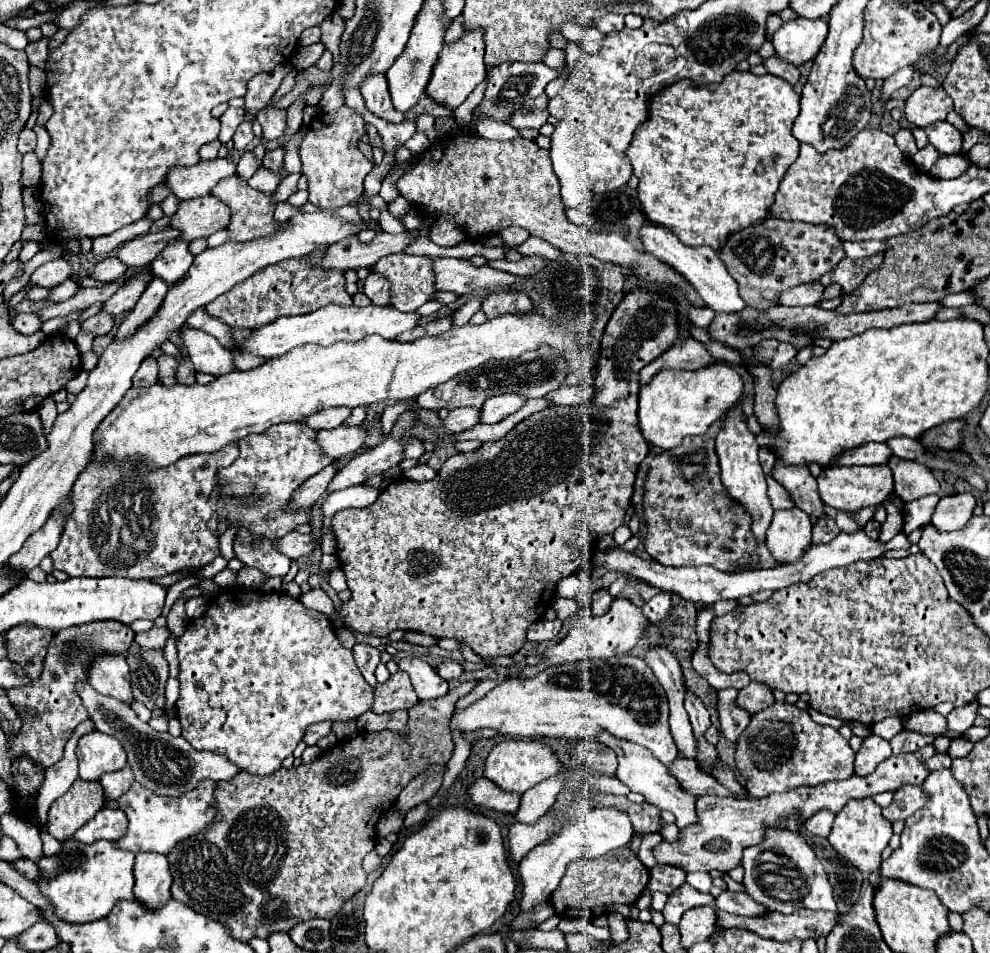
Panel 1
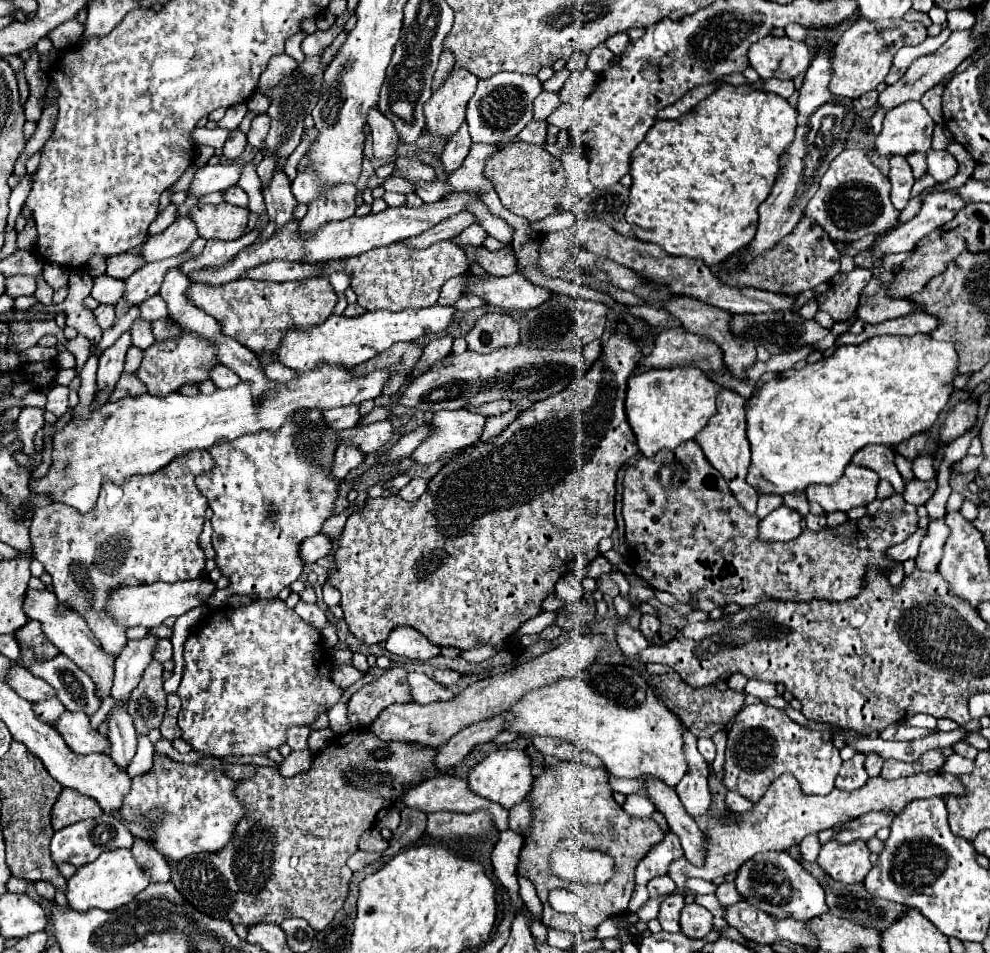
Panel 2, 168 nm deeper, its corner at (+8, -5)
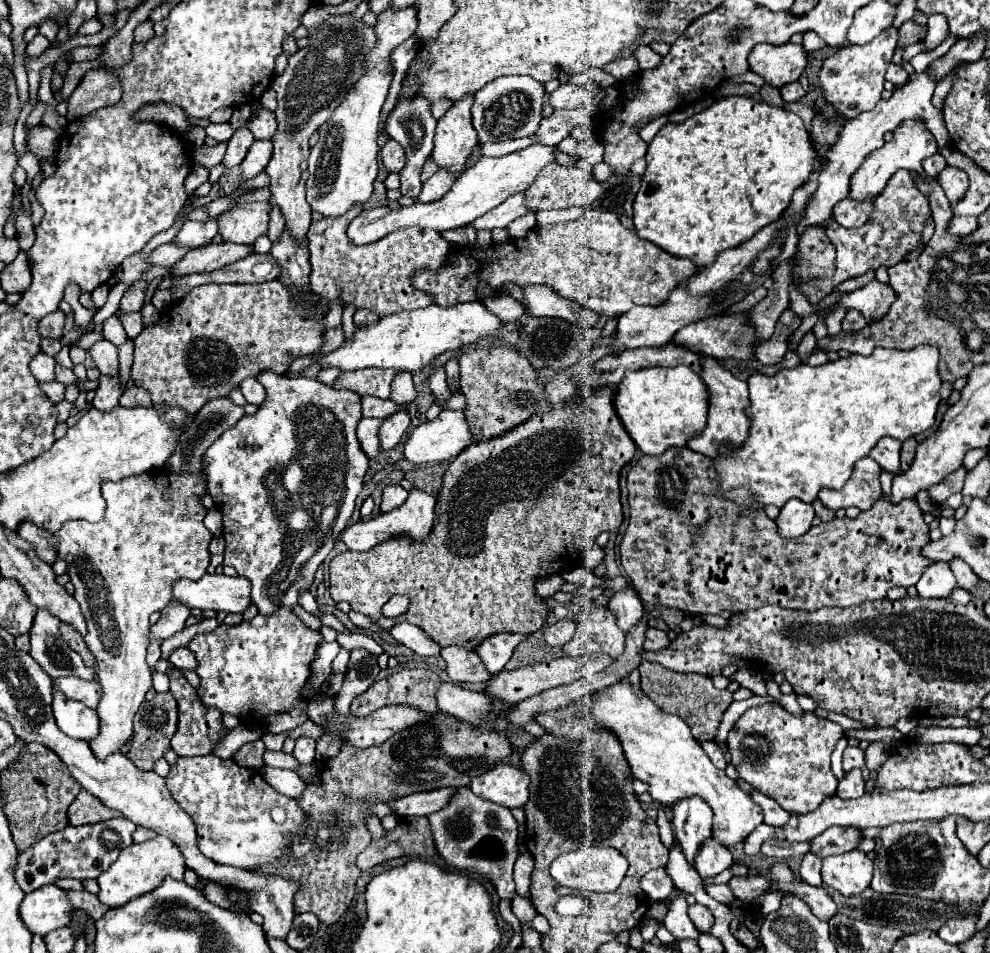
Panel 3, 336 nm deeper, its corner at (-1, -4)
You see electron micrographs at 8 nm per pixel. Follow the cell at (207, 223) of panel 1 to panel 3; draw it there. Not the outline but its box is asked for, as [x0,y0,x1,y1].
[216,202,268,244]

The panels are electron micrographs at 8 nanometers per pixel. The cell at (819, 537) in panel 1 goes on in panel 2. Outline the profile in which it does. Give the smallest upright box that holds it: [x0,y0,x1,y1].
[805,513,827,531]

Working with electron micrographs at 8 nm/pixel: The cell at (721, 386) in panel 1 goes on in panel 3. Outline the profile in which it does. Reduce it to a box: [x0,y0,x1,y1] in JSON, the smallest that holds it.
[614,368,710,456]

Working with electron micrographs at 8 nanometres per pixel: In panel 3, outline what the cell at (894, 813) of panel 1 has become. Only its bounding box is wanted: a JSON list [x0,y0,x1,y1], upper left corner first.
[810,828,864,858]

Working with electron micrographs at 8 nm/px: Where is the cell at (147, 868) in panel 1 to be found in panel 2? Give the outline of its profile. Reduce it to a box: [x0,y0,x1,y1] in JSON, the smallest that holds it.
[131,837,171,883]

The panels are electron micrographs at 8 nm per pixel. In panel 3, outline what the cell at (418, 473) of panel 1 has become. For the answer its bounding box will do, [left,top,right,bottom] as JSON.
[338,488,436,552]

